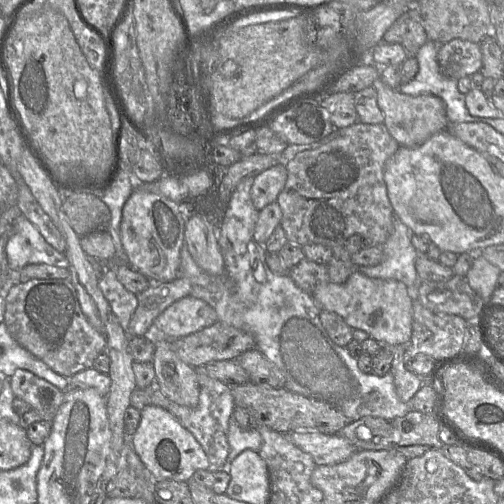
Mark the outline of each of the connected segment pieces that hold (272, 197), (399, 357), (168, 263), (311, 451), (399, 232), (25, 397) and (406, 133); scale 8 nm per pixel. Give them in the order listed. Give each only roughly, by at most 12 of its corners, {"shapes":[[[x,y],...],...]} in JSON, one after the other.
{"shapes":[[[284,164],[254,177],[251,198],[260,211],[275,202],[287,180]],[[406,345],[389,349],[397,396],[408,402],[423,379],[405,368]],[[135,189],[122,210],[128,264],[152,283],[178,276],[187,214]],[[319,432],[283,433],[316,466],[347,460],[346,438]],[[394,213],[381,246],[382,262],[356,266],[370,278],[398,280],[417,289],[419,253],[411,229]],[[17,369],[14,396],[52,422],[64,391],[28,370]],[[372,87],[384,124],[416,148],[450,124],[441,98]]]}

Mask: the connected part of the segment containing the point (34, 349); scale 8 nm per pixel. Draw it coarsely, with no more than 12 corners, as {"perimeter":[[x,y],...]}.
{"perimeter":[[69,278],[15,282],[9,334],[70,378],[106,350]]}

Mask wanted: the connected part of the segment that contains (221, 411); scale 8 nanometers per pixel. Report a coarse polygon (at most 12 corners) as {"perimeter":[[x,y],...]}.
{"perimeter":[[196,370],[198,405],[167,410],[215,472],[226,465],[231,388]]}

